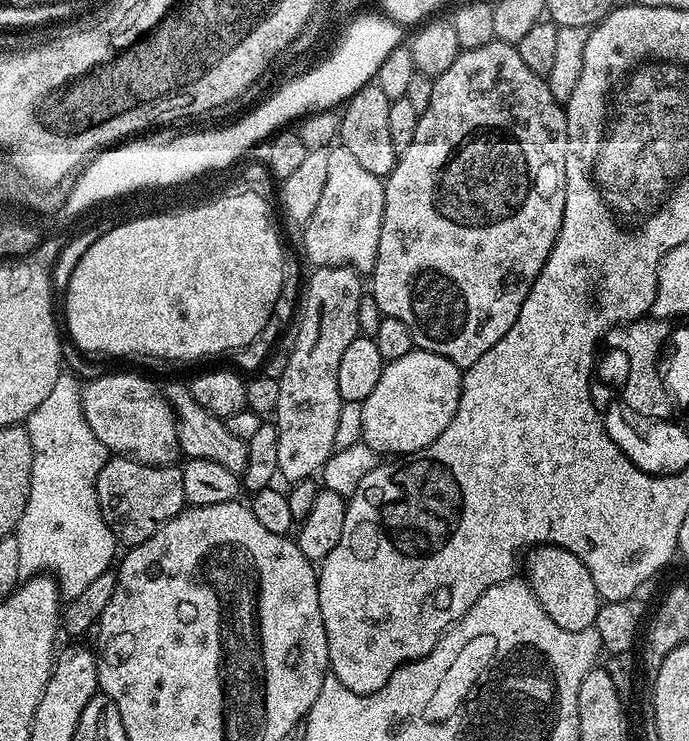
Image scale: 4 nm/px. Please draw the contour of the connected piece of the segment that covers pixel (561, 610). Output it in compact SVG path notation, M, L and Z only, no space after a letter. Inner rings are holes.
M552 544L537 547L531 556L526 580L542 610L546 610L546 614L550 614L550 618L554 618L562 630L581 632L593 627L602 601L594 586L594 578L590 578L590 570L586 570L583 562L570 554L570 550L556 548Z

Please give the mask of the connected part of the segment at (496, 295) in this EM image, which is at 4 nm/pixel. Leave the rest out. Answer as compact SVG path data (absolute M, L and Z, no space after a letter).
M494 39L486 46L478 46L477 48L463 49L458 58L454 58L454 62L450 65L450 70L446 70L440 76L435 77L432 81L432 93L430 94L430 106L426 106L426 110L421 112L418 118L418 130L414 130L414 138L410 142L410 146L406 146L399 153L394 170L384 180L384 209L382 210L382 230L378 234L378 258L374 262L370 279L372 279L372 288L370 284L370 300L376 303L377 313L380 316L389 316L390 318L398 318L410 330L413 345L419 351L433 352L442 358L446 358L450 362L454 362L462 370L469 368L474 362L478 362L478 358L482 358L482 354L486 354L486 350L490 350L490 346L494 346L494 342L498 342L502 338L502 334L506 334L506 330L510 330L510 326L514 326L514 322L518 318L518 314L522 310L522 302L526 302L526 294L530 294L530 286L534 286L534 282L538 278L538 274L542 270L542 266L546 262L546 258L550 258L550 250L554 246L554 242L560 233L562 226L562 214L566 206L566 150L568 149L568 117L566 108L554 98L550 92L550 86L547 79L538 74L534 74L534 70L530 70L530 66L526 66L526 62L522 62L522 54L518 54L515 44L507 44L501 40Z

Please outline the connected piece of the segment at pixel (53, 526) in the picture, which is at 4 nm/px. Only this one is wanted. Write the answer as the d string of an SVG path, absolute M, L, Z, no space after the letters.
M68 370L61 371L58 382L54 382L54 387L50 389L50 395L38 405L34 414L28 416L26 427L30 434L30 446L34 450L34 466L30 474L30 498L14 533L18 538L18 570L21 577L51 574L59 584L60 595L65 601L78 598L78 594L82 594L82 590L86 590L98 574L113 567L118 556L117 538L102 518L96 493L96 479L110 453L106 445L98 442L94 430L90 430L90 422L86 422L81 391L81 381L76 381Z

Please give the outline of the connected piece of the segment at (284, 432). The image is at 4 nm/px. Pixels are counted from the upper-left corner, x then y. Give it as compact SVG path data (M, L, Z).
M334 266L333 268L316 268L313 271L313 276L307 277L306 283L302 288L302 307L298 312L298 338L294 342L293 353L290 354L290 360L286 365L286 372L282 374L280 381L280 389L278 390L278 406L274 413L274 423L276 425L276 433L278 434L278 473L281 477L285 476L288 482L295 482L298 480L306 480L315 477L321 471L332 453L336 451L334 446L334 433L338 426L338 414L340 413L340 405L342 403L340 395L338 394L338 366L342 363L342 354L346 351L346 346L350 346L350 342L354 342L356 336L361 335L362 328L360 328L360 303L366 300L366 288L360 285L362 280L361 273L357 272L355 268L347 266Z

